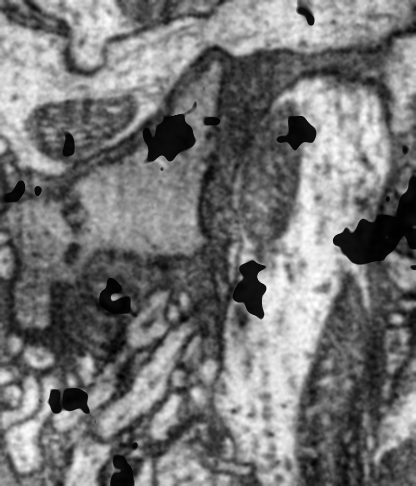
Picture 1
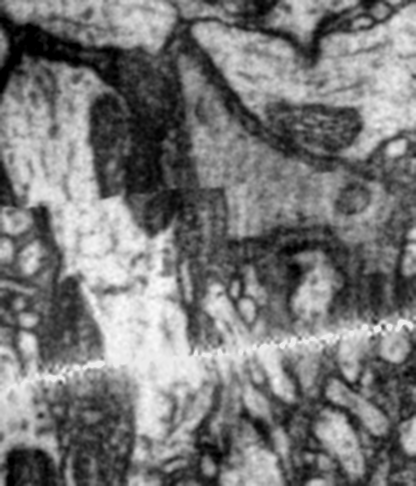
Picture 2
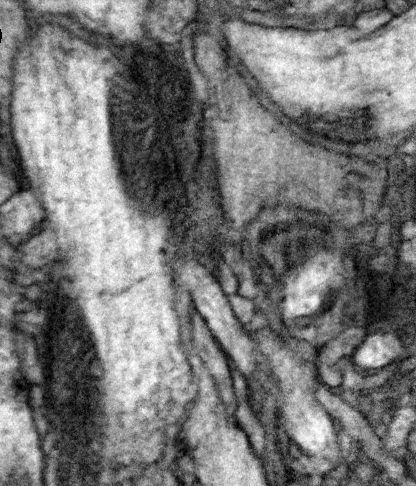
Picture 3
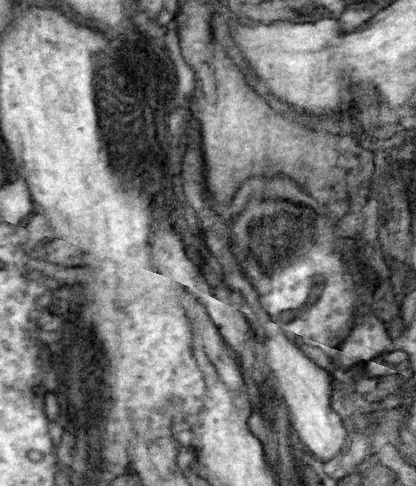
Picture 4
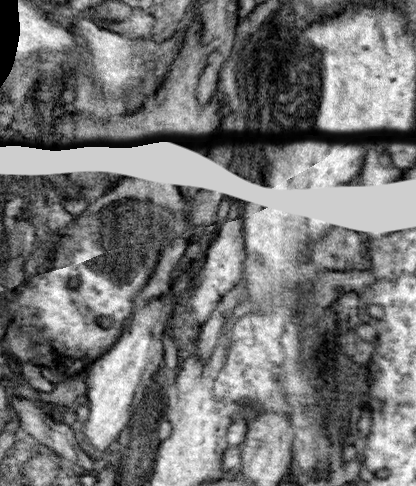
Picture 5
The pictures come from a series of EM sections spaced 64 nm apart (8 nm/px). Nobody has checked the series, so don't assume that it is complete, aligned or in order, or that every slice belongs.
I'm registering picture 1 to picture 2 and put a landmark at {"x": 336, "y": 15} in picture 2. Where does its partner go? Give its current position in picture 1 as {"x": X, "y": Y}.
{"x": 60, "y": 12}

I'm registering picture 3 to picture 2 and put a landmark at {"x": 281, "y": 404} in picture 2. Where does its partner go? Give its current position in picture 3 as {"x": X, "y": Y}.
{"x": 262, "y": 408}

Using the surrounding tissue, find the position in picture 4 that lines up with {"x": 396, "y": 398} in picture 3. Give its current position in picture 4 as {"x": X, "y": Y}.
{"x": 409, "y": 405}

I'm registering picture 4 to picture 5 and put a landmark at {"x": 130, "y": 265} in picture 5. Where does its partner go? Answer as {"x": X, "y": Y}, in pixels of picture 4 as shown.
{"x": 261, "y": 258}

